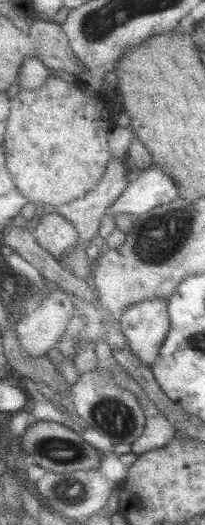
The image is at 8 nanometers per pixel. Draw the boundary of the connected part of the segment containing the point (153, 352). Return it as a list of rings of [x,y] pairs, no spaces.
[[[168,298],[148,299],[131,306],[123,314],[121,324],[133,354],[145,365],[152,366],[160,356],[172,326]]]

